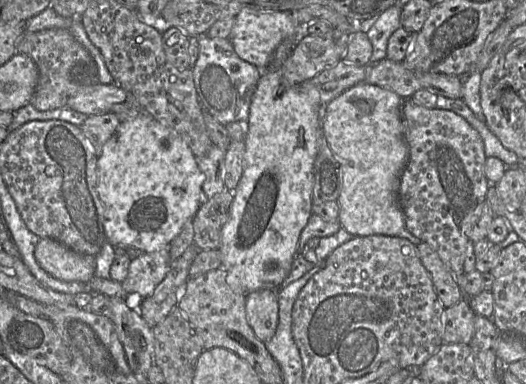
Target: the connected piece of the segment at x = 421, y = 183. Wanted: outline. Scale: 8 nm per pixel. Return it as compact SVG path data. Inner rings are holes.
M412 98L404 99L401 107L402 121L404 128L404 137L409 148L409 159L403 173L401 175L400 187L399 187L399 202L405 216L405 229L420 239L423 243L428 244L434 251L437 252L442 262L447 269L453 275L457 284L463 291L464 289L464 260L466 245L469 241L469 233L472 226L479 216L482 204L485 201L489 182L486 179L484 173L486 156L484 153L484 144L480 134L461 116L450 110L438 109L438 108L425 108L417 105Z

